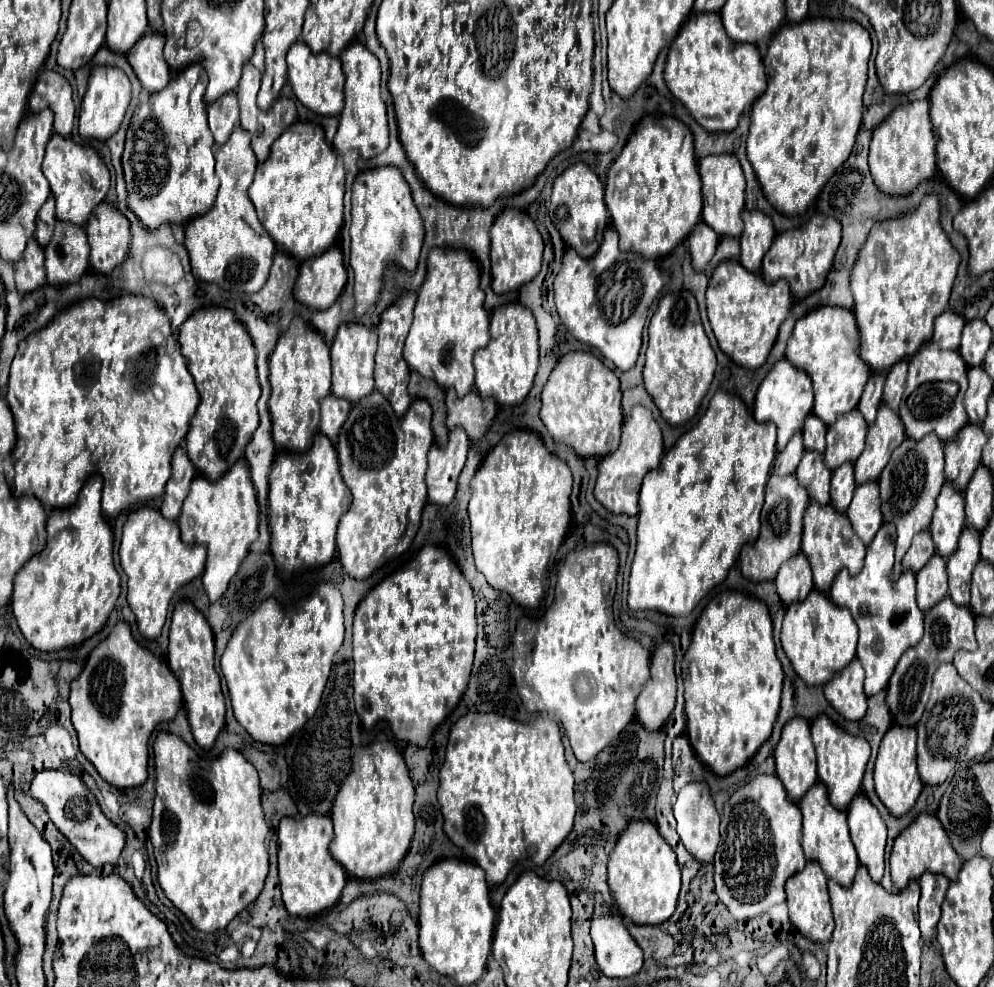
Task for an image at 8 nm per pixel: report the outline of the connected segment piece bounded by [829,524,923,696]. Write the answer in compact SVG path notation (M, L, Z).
M883 524L875 540L867 548L865 566L857 576L839 572L831 586L831 600L839 608L847 608L859 626L857 660L865 670L865 694L873 696L885 690L895 664L907 648L913 648L923 638L923 612L915 600L915 574L903 572L901 578L891 584L889 572L893 568L895 554L895 524Z

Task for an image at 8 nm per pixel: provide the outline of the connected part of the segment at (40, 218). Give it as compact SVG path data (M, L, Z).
M49 196L49 200L43 204L43 208L39 210L37 214L37 232L35 232L35 240L39 246L47 246L51 236L53 236L53 230L55 230L55 224L57 224L57 218L55 218L55 200L53 196Z

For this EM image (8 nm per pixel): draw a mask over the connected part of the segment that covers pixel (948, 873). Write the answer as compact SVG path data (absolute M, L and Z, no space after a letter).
M919 814L915 824L911 824L911 828L905 828L891 850L891 880L893 886L897 890L905 888L911 880L919 880L919 876L923 872L933 872L933 874L943 874L949 880L957 880L957 874L961 870L963 860L957 856L957 852L953 850L947 832L943 830L941 822L937 820L937 816L933 814Z

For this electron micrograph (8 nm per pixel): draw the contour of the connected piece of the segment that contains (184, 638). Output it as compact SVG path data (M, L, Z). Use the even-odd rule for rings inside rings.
M187 600L179 602L173 610L167 662L181 684L185 710L187 710L187 718L189 718L195 742L205 750L213 748L219 732L225 726L225 698L221 692L219 674L215 672L213 632L209 628L205 616Z

